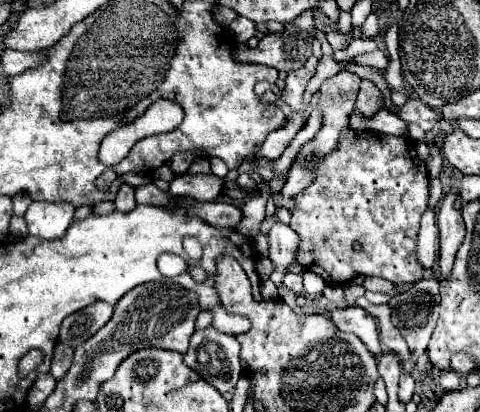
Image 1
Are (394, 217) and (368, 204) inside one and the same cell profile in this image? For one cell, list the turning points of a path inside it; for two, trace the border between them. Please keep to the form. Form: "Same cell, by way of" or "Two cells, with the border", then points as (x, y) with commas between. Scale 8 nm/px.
Same cell, by way of (385, 203)

